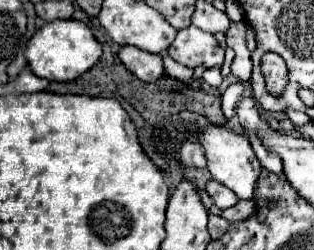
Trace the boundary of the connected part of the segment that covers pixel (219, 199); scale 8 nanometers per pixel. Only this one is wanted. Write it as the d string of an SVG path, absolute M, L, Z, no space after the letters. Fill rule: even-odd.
M209 180L207 184L205 184L205 190L207 190L207 194L213 198L213 202L223 210L223 208L231 208L233 204L235 204L235 194L227 188L227 186L223 186L223 184L219 184L217 180Z

